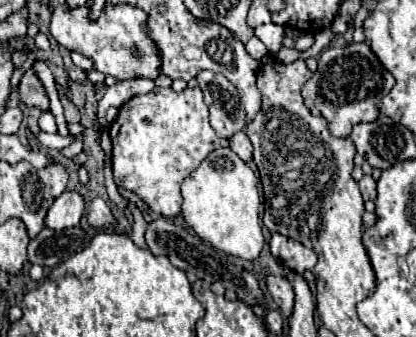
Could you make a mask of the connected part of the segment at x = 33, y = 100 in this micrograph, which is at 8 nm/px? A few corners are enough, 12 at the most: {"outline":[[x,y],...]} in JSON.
{"outline":[[29,67],[19,83],[27,107],[49,111],[47,89]]}

